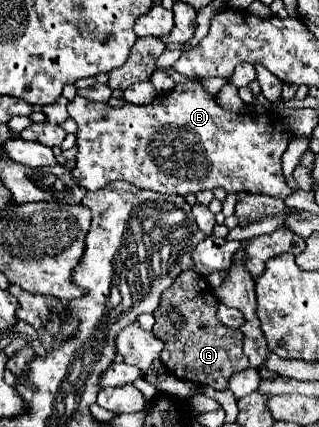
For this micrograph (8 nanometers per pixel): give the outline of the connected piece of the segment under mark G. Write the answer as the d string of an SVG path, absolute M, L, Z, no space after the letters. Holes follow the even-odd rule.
M192 271L180 273L180 277L176 277L176 281L162 293L160 309L154 313L156 325L152 333L164 341L160 361L170 375L196 385L208 385L216 391L226 391L230 377L248 369L248 363L242 353L242 333L222 325L216 317L216 309L218 303L206 277ZM170 311L176 311L182 321L174 323L170 319Z

